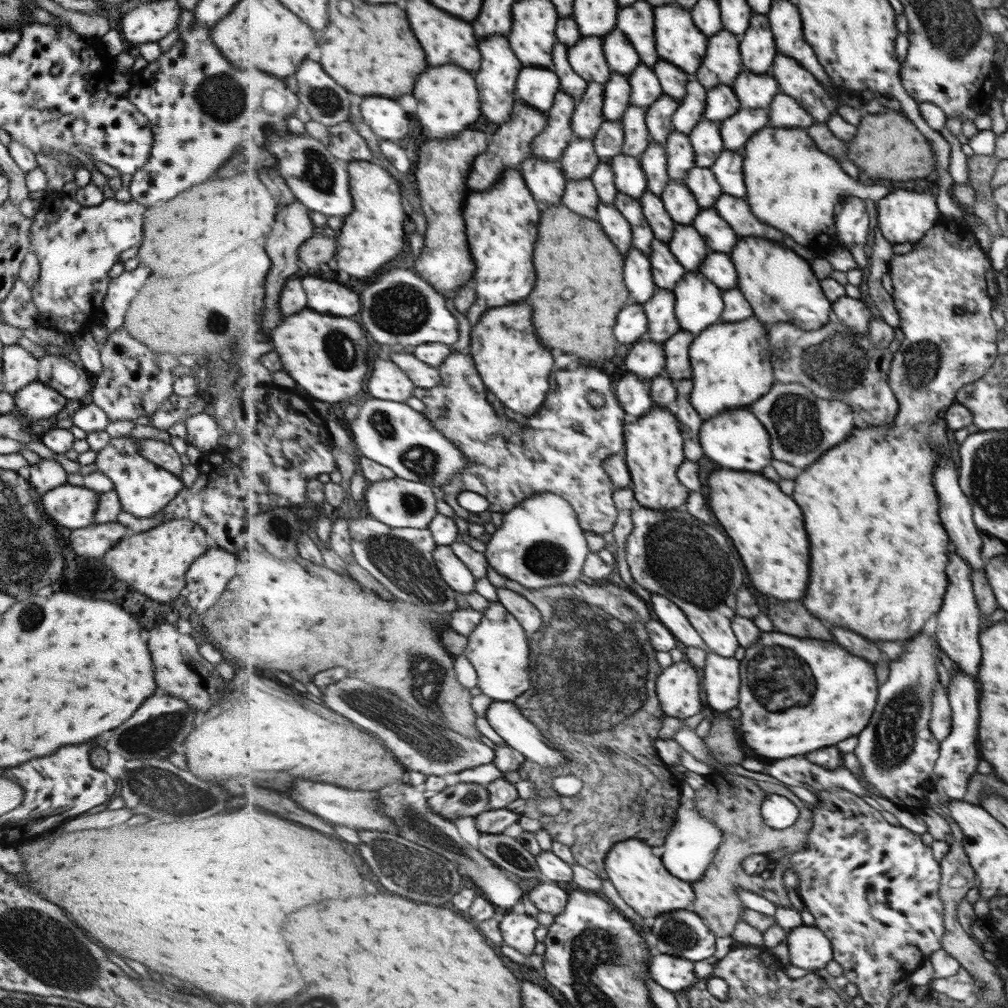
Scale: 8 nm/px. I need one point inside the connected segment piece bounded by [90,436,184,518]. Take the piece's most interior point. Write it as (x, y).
(143, 489)

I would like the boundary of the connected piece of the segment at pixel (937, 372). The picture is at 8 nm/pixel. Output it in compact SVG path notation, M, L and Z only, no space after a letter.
M961 224L961 226L945 228L945 226L934 225L912 246L911 252L893 256L889 272L894 288L892 295L901 318L900 329L905 336L899 349L894 353L889 379L893 392L900 400L900 412L894 423L889 426L885 425L881 428L873 426L873 428L865 428L865 430L857 428L857 436L851 436L851 440L845 440L845 444L841 444L841 448L833 448L833 452L827 452L825 456L821 456L821 460L817 460L817 464L813 464L813 468L807 468L797 478L797 488L795 488L795 496L793 496L797 500L797 504L801 504L801 508L805 508L805 522L809 528L809 536L813 540L813 580L811 580L809 592L805 596L805 606L817 618L829 620L835 626L845 626L849 630L853 628L853 632L859 632L869 640L890 640L891 642L897 640L897 642L902 643L911 639L913 634L918 634L923 622L939 610L941 600L944 600L945 586L948 586L947 564L950 540L947 530L939 522L939 516L937 516L939 506L937 506L937 496L935 496L936 488L931 486L931 474L936 472L938 459L938 452L934 448L938 448L938 445L943 445L942 450L947 448L944 412L950 404L955 402L956 392L965 384L980 379L985 371L992 366L996 359L995 354L997 354L997 350L995 350L997 328L989 316L989 312L993 310L995 298L998 298L995 270L991 268L987 256L979 250L977 240L967 230L967 226Z

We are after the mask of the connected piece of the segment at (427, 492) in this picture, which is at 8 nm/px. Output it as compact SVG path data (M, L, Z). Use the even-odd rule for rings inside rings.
M396 477L391 480L372 482L363 494L367 512L373 514L373 519L393 528L429 528L437 514L437 500L433 488L421 482Z

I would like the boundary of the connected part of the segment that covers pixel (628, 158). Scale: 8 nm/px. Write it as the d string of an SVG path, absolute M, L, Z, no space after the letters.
M621 152L614 156L610 165L615 173L617 190L635 198L635 200L641 200L648 190L648 182L647 173L643 168L640 157Z

